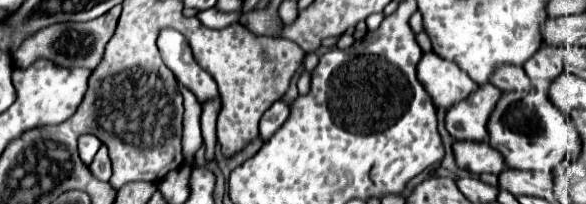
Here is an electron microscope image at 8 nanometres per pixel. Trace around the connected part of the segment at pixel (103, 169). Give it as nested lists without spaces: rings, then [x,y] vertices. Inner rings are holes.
[[[102,144],[89,166],[92,174],[99,180],[107,181],[112,175],[112,164],[109,158],[108,148]]]

